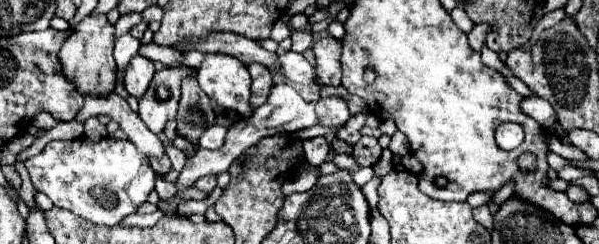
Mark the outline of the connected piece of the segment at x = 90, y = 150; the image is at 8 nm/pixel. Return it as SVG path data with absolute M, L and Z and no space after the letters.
M85 136L69 142L53 140L41 154L25 160L25 168L35 190L45 192L55 206L103 226L115 226L133 214L139 204L147 202L149 192L155 188L155 172L149 160L129 140L103 138L91 142Z

